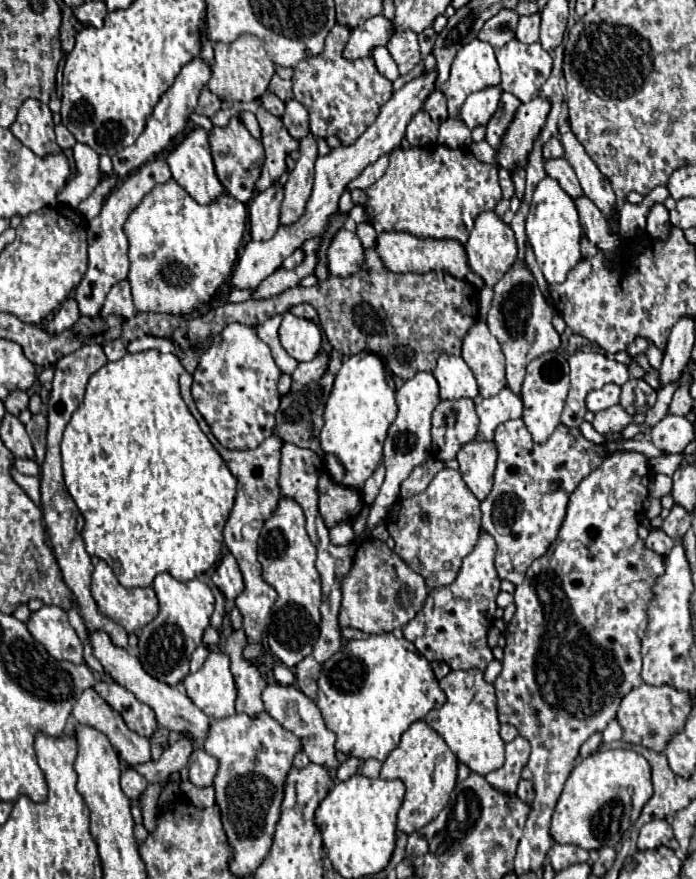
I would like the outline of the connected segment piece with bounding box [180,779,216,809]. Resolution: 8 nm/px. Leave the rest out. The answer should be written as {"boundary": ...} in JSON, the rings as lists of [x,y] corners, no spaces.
{"boundary":[[[186,779],[186,781],[182,781],[180,789],[182,789],[184,795],[190,799],[190,803],[196,805],[196,807],[200,807],[200,809],[210,807],[210,805],[216,803],[216,801],[214,801],[214,787],[212,787],[212,785],[210,785],[210,787],[196,787],[196,785],[192,785],[190,779]]]}

